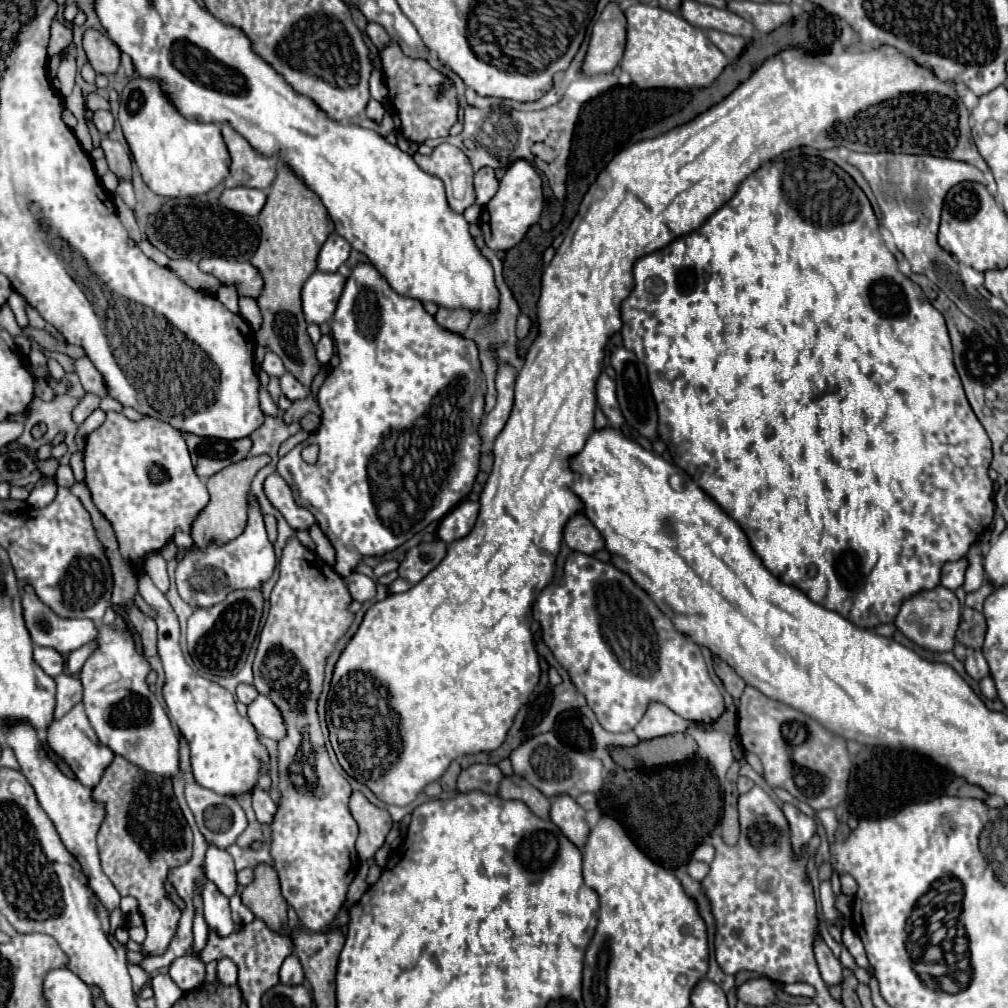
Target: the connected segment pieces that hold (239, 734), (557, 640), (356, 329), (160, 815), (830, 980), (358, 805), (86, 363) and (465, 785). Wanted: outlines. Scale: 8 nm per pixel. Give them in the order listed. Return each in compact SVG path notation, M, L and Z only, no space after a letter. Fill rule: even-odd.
M141 572L139 574L139 594L145 598L145 602L157 612L157 628L159 628L159 658L165 670L165 686L163 686L163 698L167 702L169 716L175 720L183 736L189 740L191 748L191 766L193 766L193 776L197 784L203 788L209 788L217 794L227 794L227 796L237 796L243 792L253 790L257 776L259 776L259 766L265 766L269 770L269 756L265 748L261 746L255 728L251 722L243 716L239 716L235 708L235 698L231 692L221 688L219 684L201 678L191 670L191 666L185 662L181 646L179 646L179 620L165 598L161 594L151 578Z
M573 552L565 560L563 582L543 588L533 606L533 616L543 628L543 642L553 652L555 660L569 672L573 686L587 698L589 708L605 730L633 730L649 702L661 702L681 718L699 724L713 724L723 714L723 695L707 672L701 648L691 642L689 636L679 634L647 592L613 564Z
M359 262L355 264L355 268L351 270L351 274L347 276L343 294L339 298L337 310L333 314L333 322L331 322L331 332L337 344L337 354L339 354L339 366L331 370L331 374L327 376L327 380L323 382L317 398L319 398L319 406L323 408L323 416L321 416L321 424L319 428L313 432L313 436L309 436L305 442L297 444L289 454L285 454L279 464L277 464L277 472L289 482L295 502L299 506L305 506L317 520L317 524L321 526L323 534L331 540L331 544L337 550L337 564L335 564L335 572L341 576L351 574L353 566L363 558L363 556L379 556L385 552L395 550L397 546L401 546L405 540L409 540L413 534L417 534L419 530L423 530L427 524L441 520L447 512L453 510L453 506L457 502L461 502L461 498L465 498L475 482L475 476L479 472L479 448L481 448L481 440L477 436L477 426L479 426L479 416L473 416L471 410L471 400L477 394L485 392L485 378L479 366L479 356L477 356L477 346L471 340L463 340L459 334L451 334L443 328L437 326L435 318L429 316L423 310L423 304L419 300L413 298L405 298L399 296L395 290L391 290L391 286L387 284L387 280L383 280L383 276L377 272L377 268L373 264L367 262ZM309 444L317 444L319 446L319 460L315 466L309 466L303 458L301 458L301 450Z
M115 756L101 782L95 786L93 796L107 806L107 818L97 836L103 872L121 896L135 896L139 900L139 910L147 928L147 938L141 944L143 954L163 956L181 918L181 910L167 900L165 894L167 872L171 866L185 864L191 858L193 844L191 828L173 796L171 780L147 774L125 758Z
M819 940L815 944L815 958L817 958L817 964L819 964L819 970L821 970L821 976L825 980L825 984L837 984L841 980L841 972L843 972L843 966L841 962L831 954L831 950L827 948L827 944L823 940Z
M353 792L349 808L359 824L357 854L361 860L371 860L375 852L385 846L385 838L393 824L391 816L387 810L373 806L361 792Z
M83 356L83 358L79 358L75 362L75 370L77 370L77 374L81 378L81 384L83 384L83 388L87 392L91 392L91 394L95 394L99 398L109 396L109 386L103 380L103 374L91 364L91 360L87 356Z
M473 764L465 770L461 770L461 774L457 778L457 788L459 788L459 792L481 790L487 794L497 794L501 776L503 774L495 764Z

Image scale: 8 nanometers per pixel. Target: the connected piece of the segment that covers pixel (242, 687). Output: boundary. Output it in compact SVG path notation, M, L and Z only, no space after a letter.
M239 684L239 686L237 686L237 694L235 694L235 696L237 696L237 700L239 700L239 702L249 704L249 702L253 702L253 700L257 698L257 694L259 694L259 692L257 692L251 684Z

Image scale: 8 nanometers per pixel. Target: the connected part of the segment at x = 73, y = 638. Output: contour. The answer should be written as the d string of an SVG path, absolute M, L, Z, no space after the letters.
M23 586L23 616L31 640L37 646L55 648L63 656L87 642L93 642L99 634L93 620L67 620L55 616L39 602L31 586Z

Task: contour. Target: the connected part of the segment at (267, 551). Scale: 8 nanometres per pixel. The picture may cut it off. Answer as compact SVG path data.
M249 494L249 522L247 522L245 532L223 546L211 544L205 552L197 548L187 550L183 560L177 566L175 582L177 582L177 590L183 600L187 600L193 606L207 608L207 606L221 602L233 590L261 588L261 584L271 578L273 570L275 570L275 550L267 538L259 500L257 496Z

